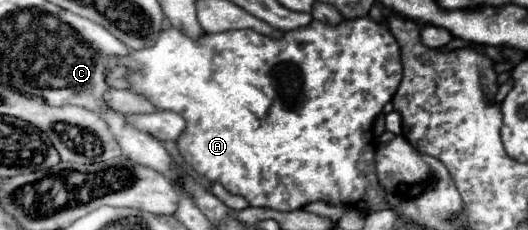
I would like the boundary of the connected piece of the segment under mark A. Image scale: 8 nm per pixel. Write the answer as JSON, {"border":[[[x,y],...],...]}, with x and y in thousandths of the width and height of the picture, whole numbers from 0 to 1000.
{"border":[[[676,78],[676,87],[650,87],[642,113],[623,113],[612,96],[593,87],[581,122],[551,130],[536,165],[506,165],[498,148],[487,148],[479,130],[438,130],[426,148],[392,148],[377,174],[362,174],[350,148],[343,148],[335,122],[316,122],[301,148],[294,200],[248,226],[237,252],[222,261],[229,287],[244,296],[241,348],[248,365],[248,391],[259,409],[278,417],[301,478],[324,478],[339,487],[354,522],[350,583],[335,609],[339,661],[347,696],[377,757],[388,765],[396,791],[419,791],[430,835],[460,852],[472,896],[491,904],[513,904],[528,922],[555,922],[570,913],[574,896],[589,878],[619,878],[619,887],[657,887],[676,896],[680,878],[695,887],[699,922],[714,913],[741,913],[741,887],[733,878],[729,817],[722,809],[714,748],[710,748],[710,591],[706,591],[706,530],[722,496],[725,461],[744,426],[756,357],[759,357],[759,243],[756,243],[756,191],[744,165],[744,148],[718,96],[703,78]]]}

